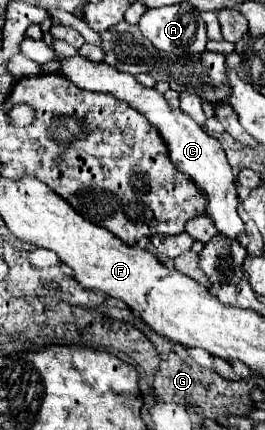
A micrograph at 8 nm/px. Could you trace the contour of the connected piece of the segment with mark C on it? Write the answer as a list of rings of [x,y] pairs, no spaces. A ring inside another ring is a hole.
[[[24,37],[22,43],[20,43],[20,53],[26,55],[28,59],[44,65],[44,63],[60,63],[60,69],[58,73],[64,75],[66,79],[70,79],[74,85],[78,85],[80,89],[86,89],[86,91],[96,91],[96,93],[108,93],[112,97],[118,97],[122,101],[126,101],[128,105],[132,105],[134,109],[138,109],[160,133],[160,137],[166,141],[166,147],[168,147],[168,155],[170,155],[170,161],[174,163],[174,167],[180,171],[180,173],[186,173],[190,175],[196,185],[208,193],[208,207],[206,207],[206,213],[216,229],[224,235],[224,237],[230,237],[230,239],[236,239],[242,231],[244,231],[244,223],[238,215],[238,193],[236,193],[236,179],[232,175],[232,167],[226,159],[226,153],[220,145],[218,139],[210,137],[192,117],[188,117],[180,107],[174,109],[168,105],[168,101],[164,99],[164,95],[160,95],[156,89],[150,89],[150,87],[144,87],[136,81],[134,75],[130,73],[118,73],[118,69],[112,69],[110,65],[106,63],[96,63],[96,61],[90,61],[82,55],[72,55],[72,57],[60,57],[44,39],[30,39],[30,37]]]

